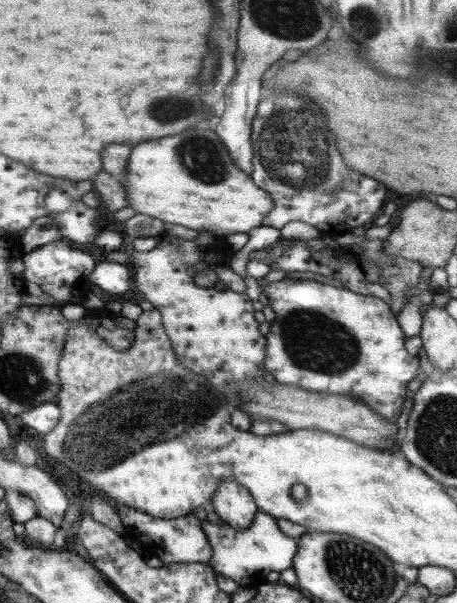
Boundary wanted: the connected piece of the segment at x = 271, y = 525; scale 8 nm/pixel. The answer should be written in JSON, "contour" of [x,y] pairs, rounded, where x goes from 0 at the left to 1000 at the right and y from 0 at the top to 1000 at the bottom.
{"contour":[[[562,847],[547,872],[536,879],[510,879],[490,867],[460,869],[455,862],[435,862],[438,877],[446,882],[464,924],[455,939],[484,959],[495,955],[527,973],[578,968],[586,949],[613,949],[637,940],[639,925],[648,915],[646,894],[621,887],[608,877],[604,862],[586,852]]]}

